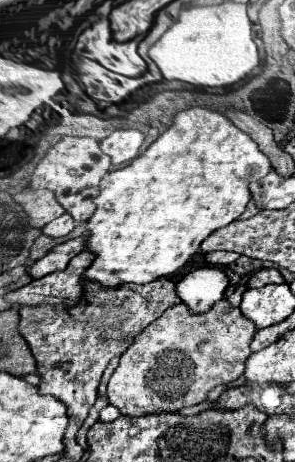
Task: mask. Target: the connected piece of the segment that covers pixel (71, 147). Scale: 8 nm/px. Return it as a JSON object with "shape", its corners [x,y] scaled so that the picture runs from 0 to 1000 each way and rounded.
{"shape":[[[214,297],[132,348],[132,357],[105,383],[105,405],[180,413],[193,435],[220,448],[220,457],[261,483],[288,483],[322,461],[315,431],[336,422],[336,396],[369,366],[376,366],[376,340],[336,323],[336,310],[322,301],[308,301],[308,297]]]}

